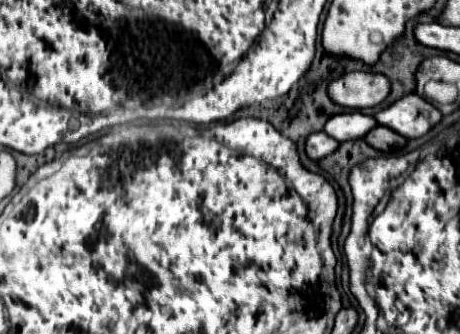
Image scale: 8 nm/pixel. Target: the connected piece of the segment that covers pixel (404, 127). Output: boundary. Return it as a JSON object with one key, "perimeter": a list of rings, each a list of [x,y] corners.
{"perimeter":[[[404,94],[388,108],[382,108],[374,114],[374,120],[390,130],[398,132],[404,138],[420,138],[442,118],[426,98],[418,94]]]}

